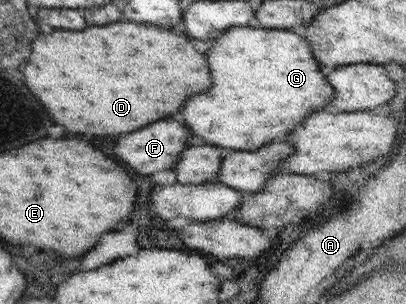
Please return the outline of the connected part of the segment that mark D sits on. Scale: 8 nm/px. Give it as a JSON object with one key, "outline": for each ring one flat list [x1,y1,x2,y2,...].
{"outline":[[132,22,90,26,82,32,56,30,52,34,40,34,30,44,30,56,20,68,26,88,44,106,54,124,64,126,68,132,88,132,96,136,134,132,156,120,168,118,180,110,188,96,212,86,204,54,196,52,186,36,178,36,166,28]]}

